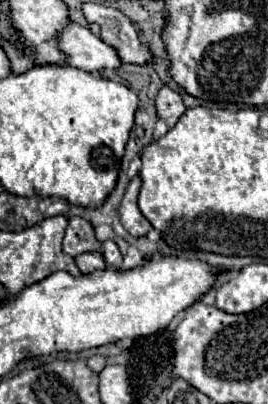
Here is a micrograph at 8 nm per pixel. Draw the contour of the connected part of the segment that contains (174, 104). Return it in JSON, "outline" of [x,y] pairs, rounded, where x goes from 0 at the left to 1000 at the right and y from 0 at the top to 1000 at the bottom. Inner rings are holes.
{"outline":[[[608,213],[608,218],[593,223],[593,233],[586,233],[586,243],[578,243],[578,262],[586,262],[593,292],[616,297],[631,312],[653,312],[660,297],[668,297],[668,292],[690,282],[690,272],[698,272],[698,262],[683,257],[683,243],[675,243],[653,223],[638,223],[638,218],[623,218],[623,213]]]}

